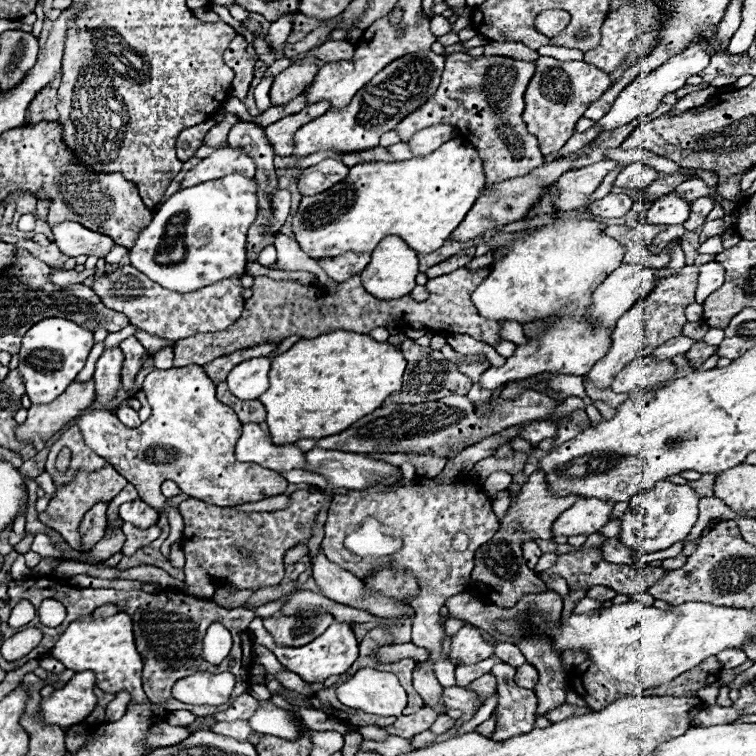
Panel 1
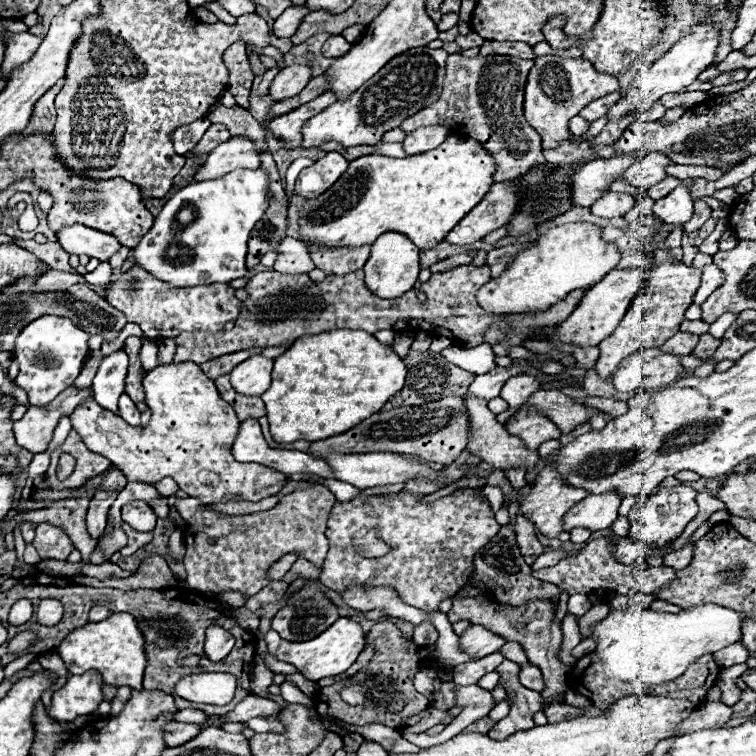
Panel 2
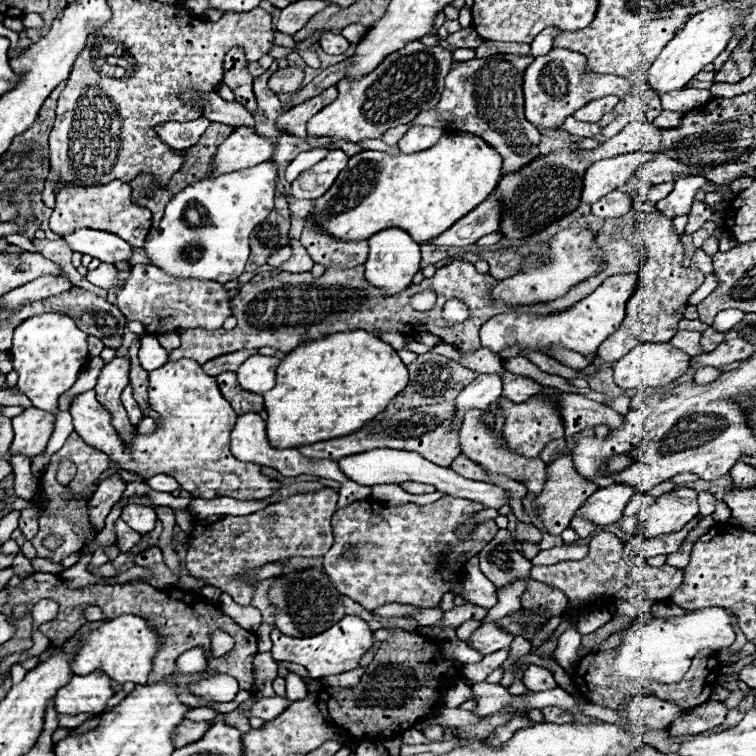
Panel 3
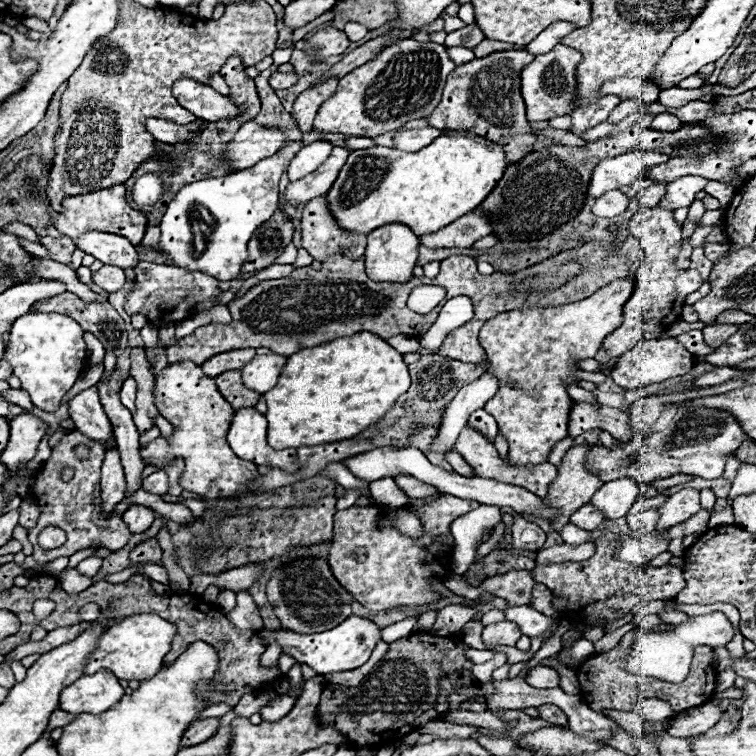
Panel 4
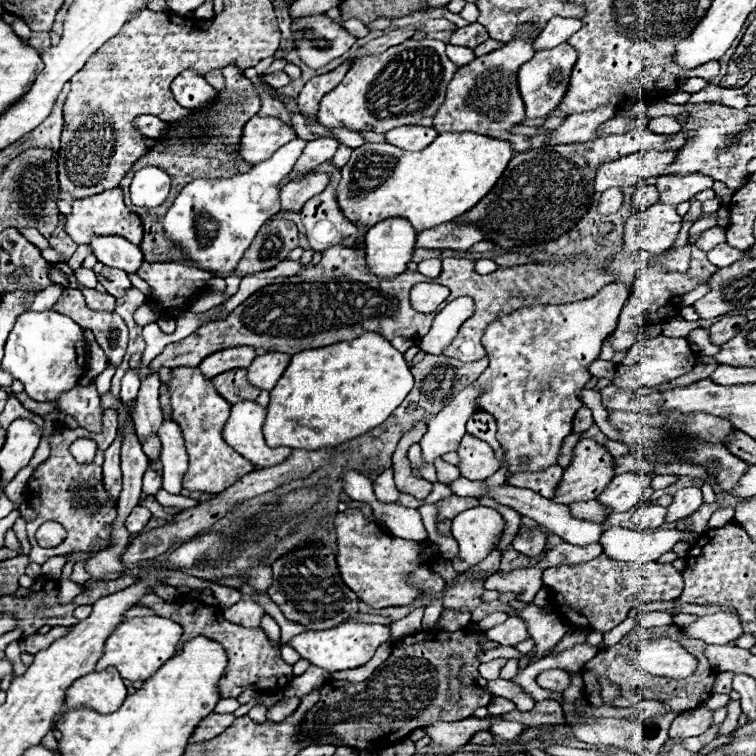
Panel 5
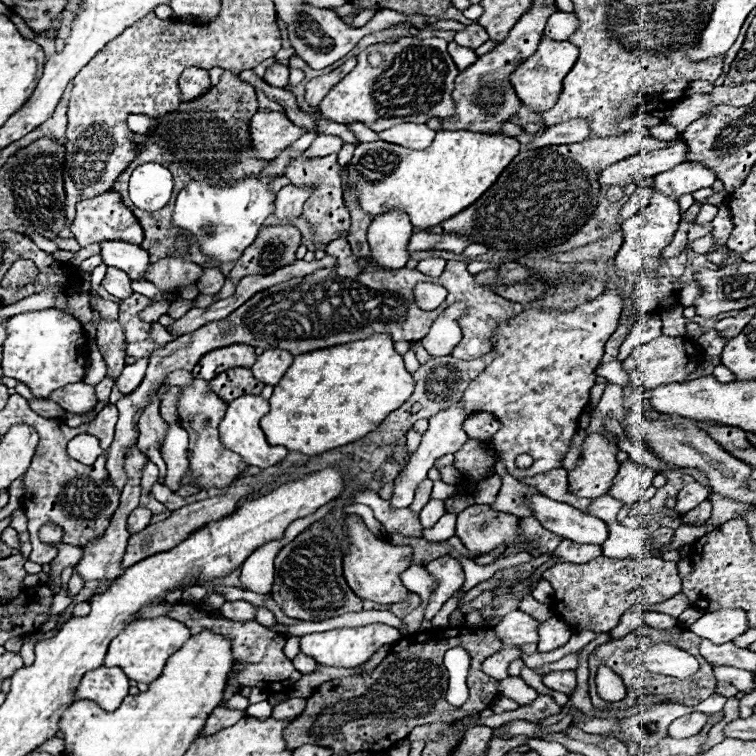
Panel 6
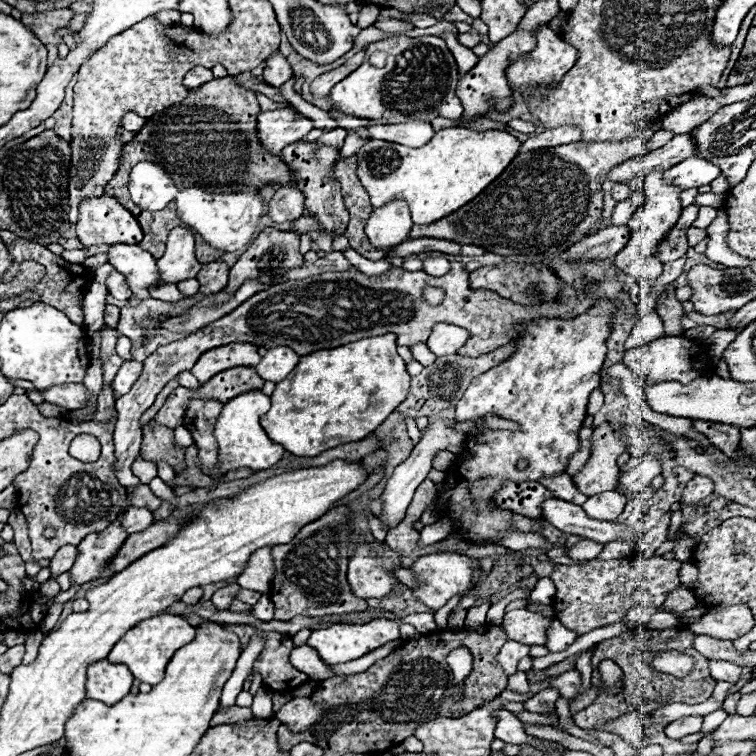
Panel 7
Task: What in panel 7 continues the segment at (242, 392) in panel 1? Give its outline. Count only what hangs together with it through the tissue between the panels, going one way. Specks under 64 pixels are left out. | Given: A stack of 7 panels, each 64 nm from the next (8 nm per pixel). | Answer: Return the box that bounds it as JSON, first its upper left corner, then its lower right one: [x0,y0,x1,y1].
[254,346,300,382]

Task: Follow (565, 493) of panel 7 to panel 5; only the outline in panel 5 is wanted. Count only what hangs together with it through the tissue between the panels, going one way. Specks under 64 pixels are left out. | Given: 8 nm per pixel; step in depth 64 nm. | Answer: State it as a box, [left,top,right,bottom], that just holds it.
[506,466,606,524]

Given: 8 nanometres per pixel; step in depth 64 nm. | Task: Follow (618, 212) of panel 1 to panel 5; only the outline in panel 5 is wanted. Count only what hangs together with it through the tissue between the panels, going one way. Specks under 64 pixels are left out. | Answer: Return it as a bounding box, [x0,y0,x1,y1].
[598,188,624,214]

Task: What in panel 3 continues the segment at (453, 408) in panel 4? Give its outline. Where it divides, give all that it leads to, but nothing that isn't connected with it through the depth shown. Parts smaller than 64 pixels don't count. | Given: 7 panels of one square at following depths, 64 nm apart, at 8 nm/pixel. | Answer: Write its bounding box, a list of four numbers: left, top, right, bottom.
[456,374,502,420]

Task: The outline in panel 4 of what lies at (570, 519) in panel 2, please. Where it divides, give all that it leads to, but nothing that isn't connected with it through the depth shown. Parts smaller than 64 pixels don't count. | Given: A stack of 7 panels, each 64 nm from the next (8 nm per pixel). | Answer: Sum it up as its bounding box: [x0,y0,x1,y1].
[590,478,642,520]

